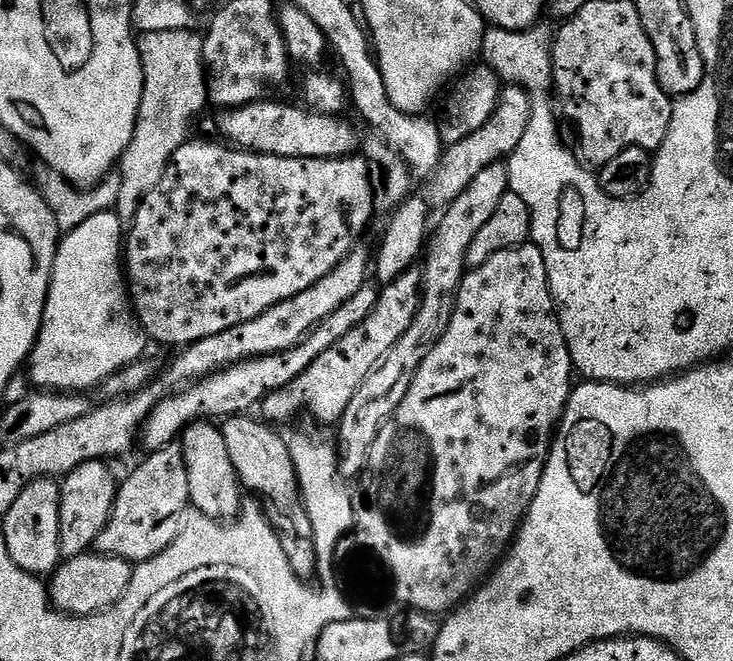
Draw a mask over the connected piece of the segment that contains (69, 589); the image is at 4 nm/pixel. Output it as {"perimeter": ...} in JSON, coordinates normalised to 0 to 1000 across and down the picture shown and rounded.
{"perimeter":[[[126,832],[116,835],[113,841],[94,841],[70,867],[68,906],[80,924],[94,932],[126,932],[130,926],[143,926],[157,917],[166,899],[172,899],[172,887],[177,887],[180,879],[180,861],[181,855],[176,849],[160,841],[139,841]]]}

